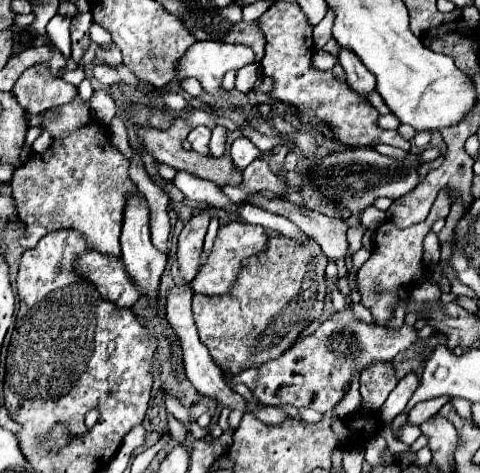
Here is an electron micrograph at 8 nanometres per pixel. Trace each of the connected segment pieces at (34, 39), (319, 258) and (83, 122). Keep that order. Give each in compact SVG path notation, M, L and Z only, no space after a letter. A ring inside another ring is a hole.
M13 25L11 33L13 33L13 55L17 55L17 51L27 49L27 47L47 45L47 41L49 41L49 35L41 35L39 37L31 25L27 25L27 27Z
M283 235L271 237L259 257L243 261L243 269L227 295L193 295L193 317L201 343L225 373L241 373L287 351L297 335L323 311L327 257L315 241L297 243Z
M79 95L75 101L47 109L39 117L41 127L53 137L51 147L41 155L33 155L11 179L13 199L23 223L21 247L33 249L49 231L69 227L83 233L93 251L119 257L125 193L135 191L135 183L127 173L129 161L113 147L109 129L91 117L89 105ZM53 111L57 111L55 117Z

